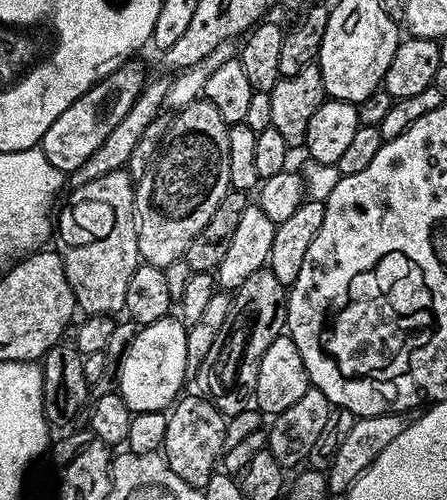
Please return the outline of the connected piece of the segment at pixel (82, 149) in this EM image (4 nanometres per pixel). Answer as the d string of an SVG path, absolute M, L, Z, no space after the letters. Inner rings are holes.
M128 59L118 65L112 73L105 75L105 79L98 81L70 107L61 111L61 115L57 115L41 142L45 159L49 159L49 163L53 163L53 167L57 167L64 175L74 175L81 163L85 163L85 159L89 159L89 155L93 155L93 151L97 151L97 147L101 147L101 143L109 139L113 127L117 127L117 123L121 123L125 115L129 115L129 107L133 107L144 86L143 65L139 59Z

